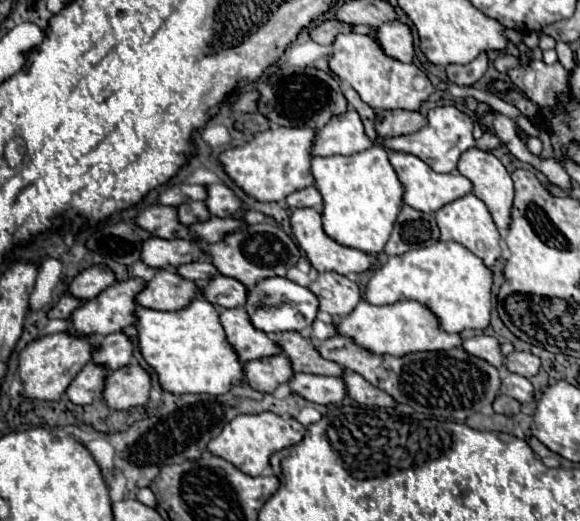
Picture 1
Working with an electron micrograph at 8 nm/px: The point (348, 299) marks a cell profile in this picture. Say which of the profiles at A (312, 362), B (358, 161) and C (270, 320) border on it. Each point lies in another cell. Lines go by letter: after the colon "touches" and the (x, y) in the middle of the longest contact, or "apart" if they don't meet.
A: apart
B: apart
C: touches (316, 297)

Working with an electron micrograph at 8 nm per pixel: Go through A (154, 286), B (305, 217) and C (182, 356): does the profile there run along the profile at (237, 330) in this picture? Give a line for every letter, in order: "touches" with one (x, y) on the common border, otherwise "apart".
A: apart
B: apart
C: touches (226, 338)

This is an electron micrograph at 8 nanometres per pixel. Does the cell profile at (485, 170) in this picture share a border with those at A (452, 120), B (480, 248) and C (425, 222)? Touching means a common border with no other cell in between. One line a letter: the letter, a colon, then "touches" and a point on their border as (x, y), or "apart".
A: touches (466, 150)
B: touches (488, 211)
C: apart

